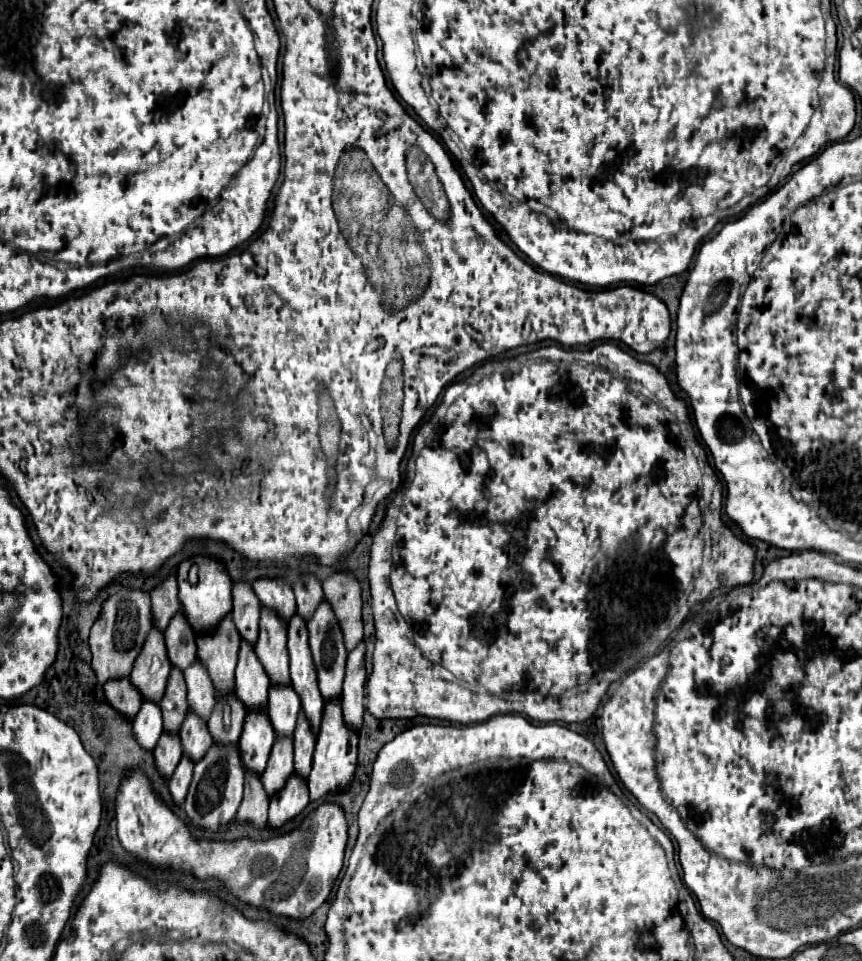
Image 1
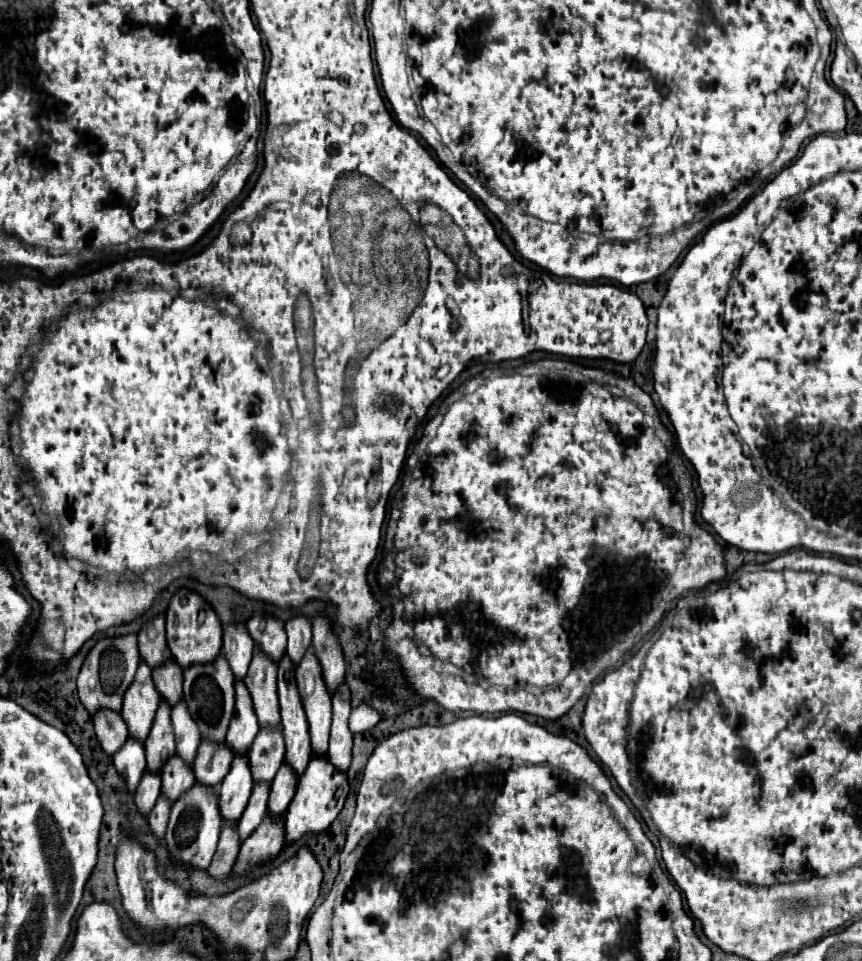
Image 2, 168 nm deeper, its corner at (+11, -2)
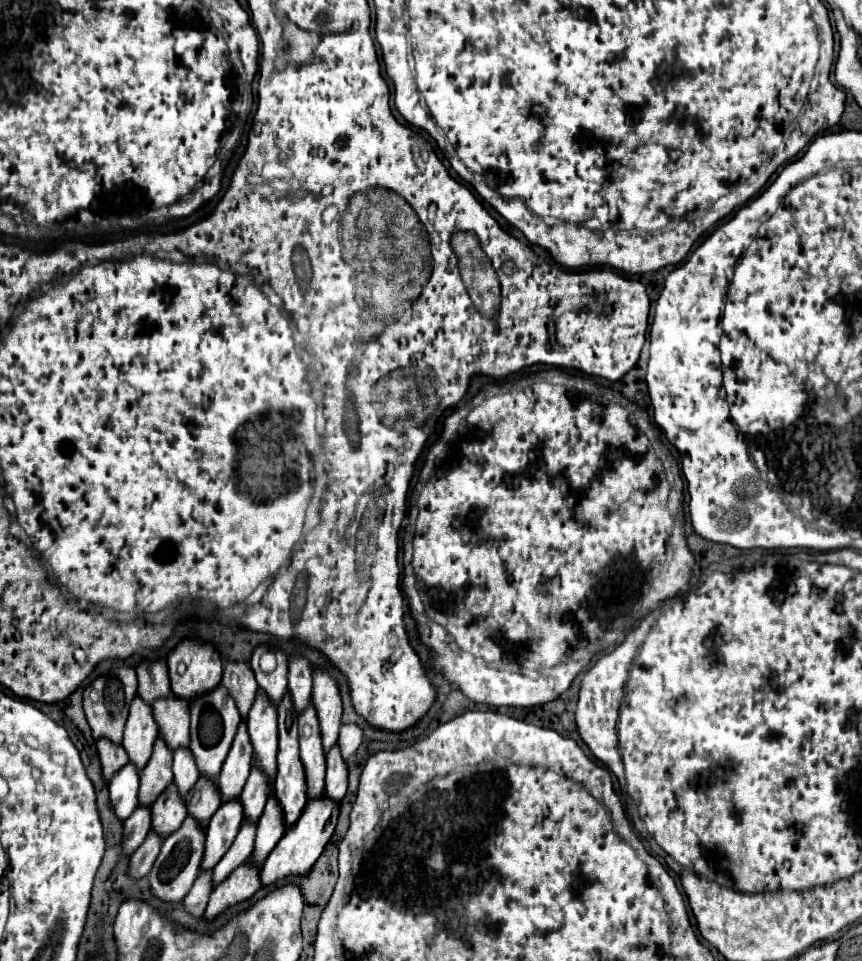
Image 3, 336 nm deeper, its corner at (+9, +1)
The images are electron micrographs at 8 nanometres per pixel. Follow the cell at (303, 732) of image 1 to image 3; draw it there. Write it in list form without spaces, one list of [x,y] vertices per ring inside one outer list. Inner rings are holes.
[[[271,796],[271,800],[267,800],[265,812],[257,824],[257,836],[255,836],[253,852],[247,858],[247,864],[259,868],[283,834],[285,832],[283,832],[283,822],[279,820],[279,808],[275,808],[275,798]]]

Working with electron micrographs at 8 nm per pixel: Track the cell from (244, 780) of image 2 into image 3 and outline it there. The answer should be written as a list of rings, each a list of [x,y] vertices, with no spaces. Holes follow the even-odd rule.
[[[231,800],[231,804],[223,804],[215,812],[205,832],[207,840],[201,858],[201,872],[211,870],[223,858],[223,854],[229,850],[241,828],[241,820],[243,818],[239,816],[239,800]]]

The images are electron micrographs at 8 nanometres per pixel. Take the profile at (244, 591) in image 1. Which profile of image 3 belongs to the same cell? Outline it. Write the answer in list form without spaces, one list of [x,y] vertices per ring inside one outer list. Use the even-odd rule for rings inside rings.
[[[229,662],[223,668],[221,684],[227,688],[227,694],[235,700],[241,720],[247,720],[247,714],[249,714],[253,700],[257,696],[257,690],[259,690],[251,668],[243,662]]]

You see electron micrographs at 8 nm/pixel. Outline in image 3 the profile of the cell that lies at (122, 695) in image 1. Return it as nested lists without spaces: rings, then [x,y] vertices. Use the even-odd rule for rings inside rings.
[[[109,740],[97,742],[97,754],[101,760],[101,776],[109,784],[111,778],[127,764],[127,754],[121,744],[111,744]]]

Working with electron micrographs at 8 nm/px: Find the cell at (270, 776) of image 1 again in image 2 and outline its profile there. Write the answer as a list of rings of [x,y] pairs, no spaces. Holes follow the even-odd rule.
[[[257,783],[253,787],[251,799],[239,819],[239,827],[241,827],[241,841],[247,839],[253,829],[257,829],[257,825],[261,823],[261,817],[267,815],[267,801],[269,801],[269,791],[271,791],[271,783]]]

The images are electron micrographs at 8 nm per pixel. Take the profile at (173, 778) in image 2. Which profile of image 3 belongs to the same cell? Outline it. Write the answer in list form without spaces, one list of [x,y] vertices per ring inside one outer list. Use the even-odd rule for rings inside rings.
[[[171,784],[167,792],[159,796],[159,802],[155,802],[151,808],[151,830],[161,840],[165,840],[177,828],[181,828],[185,816],[187,816],[187,810],[183,808],[183,800],[175,796],[175,784]]]

